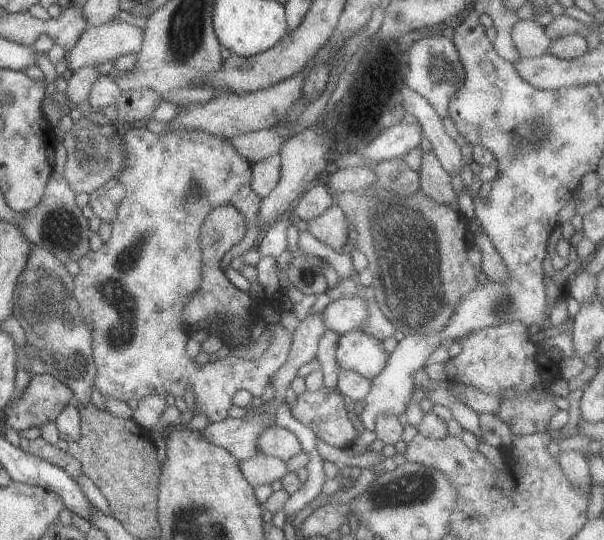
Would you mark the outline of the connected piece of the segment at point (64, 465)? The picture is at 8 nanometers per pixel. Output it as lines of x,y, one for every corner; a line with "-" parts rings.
20,436
18,447
26,453
32,454
34,457
43,459
52,465
63,469
72,479
77,479
80,471
80,463
71,455
58,449
56,444
49,444
44,441
41,436
34,440
29,440

